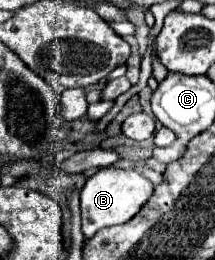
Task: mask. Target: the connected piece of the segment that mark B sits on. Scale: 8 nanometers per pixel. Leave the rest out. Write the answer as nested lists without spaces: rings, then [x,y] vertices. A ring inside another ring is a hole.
[[[103,168],[93,174],[81,190],[81,222],[85,238],[93,236],[101,228],[131,220],[149,200],[151,192],[153,184],[133,168]]]

